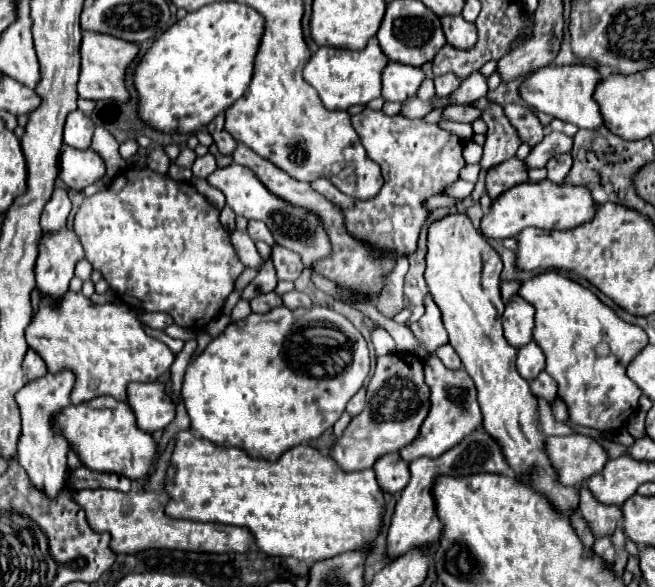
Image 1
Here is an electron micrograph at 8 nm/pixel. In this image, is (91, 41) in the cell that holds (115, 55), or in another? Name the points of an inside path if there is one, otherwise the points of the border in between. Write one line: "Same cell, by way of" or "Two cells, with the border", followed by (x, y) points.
Same cell, by way of (109, 58)

